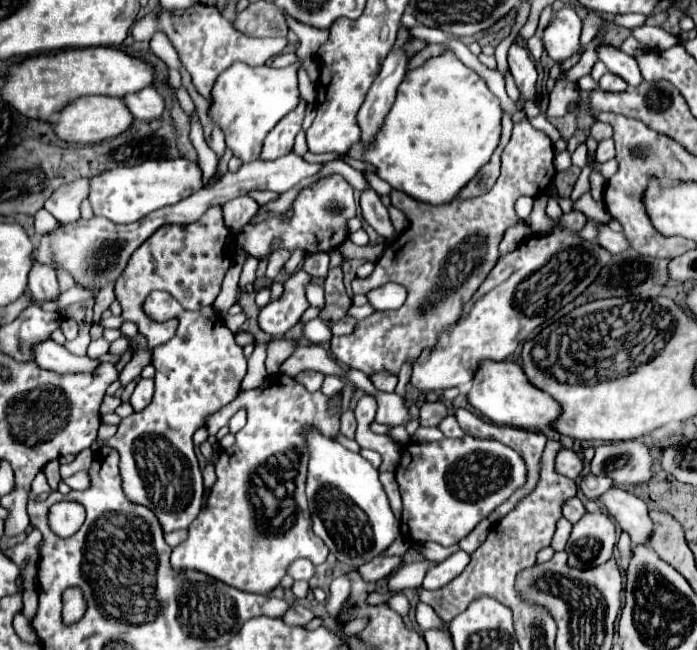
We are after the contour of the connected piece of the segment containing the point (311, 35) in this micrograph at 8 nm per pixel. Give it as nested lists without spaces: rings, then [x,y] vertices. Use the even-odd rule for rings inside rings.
[[[288,18],[290,22],[290,30],[294,30],[300,36],[300,46],[298,46],[298,58],[306,58],[306,56],[314,56],[314,52],[318,50],[318,46],[326,40],[326,30],[318,30],[318,28],[310,28],[302,22],[294,22],[292,18]]]

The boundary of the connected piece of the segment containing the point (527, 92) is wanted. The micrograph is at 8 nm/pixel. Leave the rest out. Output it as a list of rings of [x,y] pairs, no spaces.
[[[514,40],[510,44],[508,64],[510,64],[510,72],[514,76],[514,82],[522,94],[522,100],[518,104],[518,108],[522,108],[524,98],[536,98],[536,66],[522,42]]]

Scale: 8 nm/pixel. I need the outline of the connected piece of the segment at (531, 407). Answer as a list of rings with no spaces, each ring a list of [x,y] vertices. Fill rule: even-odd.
[[[482,362],[474,376],[472,390],[468,392],[468,402],[494,424],[506,424],[536,432],[550,430],[554,426],[554,420],[560,416],[560,404],[548,392],[534,388],[534,384],[526,380],[522,366],[516,362]]]

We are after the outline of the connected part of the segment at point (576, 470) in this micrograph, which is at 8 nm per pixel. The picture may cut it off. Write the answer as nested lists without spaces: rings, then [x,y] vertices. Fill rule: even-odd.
[[[558,450],[556,454],[556,460],[554,460],[554,466],[556,466],[556,472],[562,474],[562,476],[568,476],[572,480],[576,480],[582,472],[582,458],[574,452],[574,450]]]

